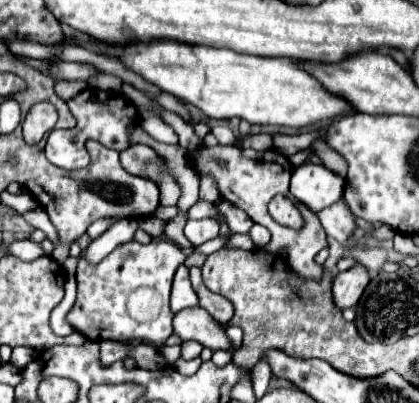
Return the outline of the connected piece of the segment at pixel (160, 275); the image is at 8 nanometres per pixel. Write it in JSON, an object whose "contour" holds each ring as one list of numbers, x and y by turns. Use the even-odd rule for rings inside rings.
{"contour":[[161,240,161,242,149,242,149,244,139,244,139,242,125,242,117,246,103,262,97,266,91,266,87,260,79,260,77,266,77,300,67,316,71,326,81,332,89,340,115,340,115,342,129,342,129,340,149,340,157,342,155,346,161,346,171,334,173,334,173,312,169,308,169,290,171,290,171,280,179,264,185,262,185,254,181,248,173,242],[139,286,151,286,157,288,159,294,163,296,163,310,157,320,149,324,135,322,127,310,127,296,139,288]]}

